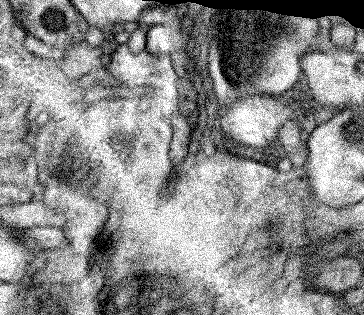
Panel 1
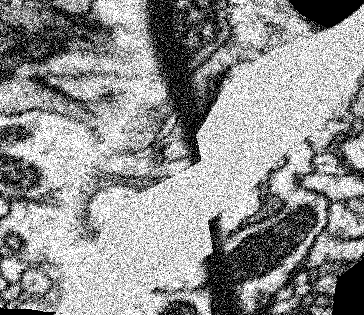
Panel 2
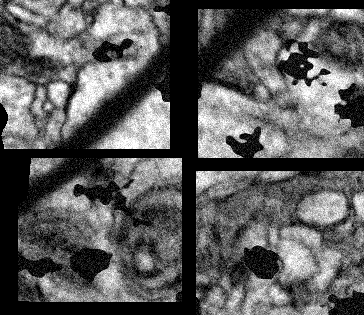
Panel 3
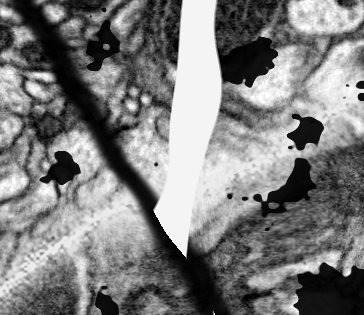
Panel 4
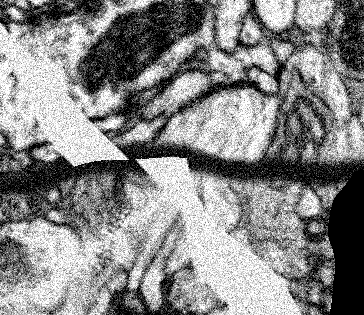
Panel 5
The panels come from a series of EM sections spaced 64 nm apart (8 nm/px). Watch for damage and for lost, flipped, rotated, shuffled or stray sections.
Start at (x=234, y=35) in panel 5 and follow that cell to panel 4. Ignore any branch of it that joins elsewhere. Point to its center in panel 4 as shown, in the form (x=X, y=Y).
(x=5, y=183)

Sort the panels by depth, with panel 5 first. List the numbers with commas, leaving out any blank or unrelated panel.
5, 2, 1, 3, 4

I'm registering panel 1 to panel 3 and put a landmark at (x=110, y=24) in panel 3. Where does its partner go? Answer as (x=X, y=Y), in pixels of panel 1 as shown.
(x=129, y=65)

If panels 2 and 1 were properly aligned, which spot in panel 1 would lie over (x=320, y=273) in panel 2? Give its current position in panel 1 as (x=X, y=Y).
(x=22, y=128)

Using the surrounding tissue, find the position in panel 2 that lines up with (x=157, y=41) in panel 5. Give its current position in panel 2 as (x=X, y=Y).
(x=270, y=235)

